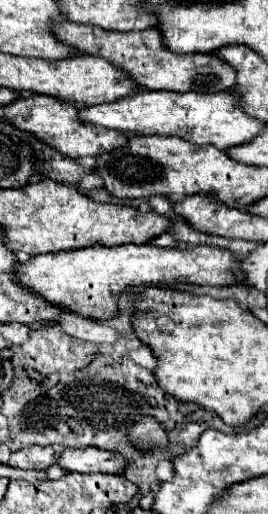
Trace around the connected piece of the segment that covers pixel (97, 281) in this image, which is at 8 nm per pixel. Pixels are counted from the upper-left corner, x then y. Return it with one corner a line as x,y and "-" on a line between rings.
92,245
62,253
44,253
30,257
16,271
16,281
28,287
34,295
48,299
64,311
72,311
82,317
106,321
116,317
118,295
126,287
134,285
170,285
170,283
190,283
190,285
234,285
234,273
240,273
238,259
222,249
198,245
190,249
162,249
152,245
120,245
104,247

